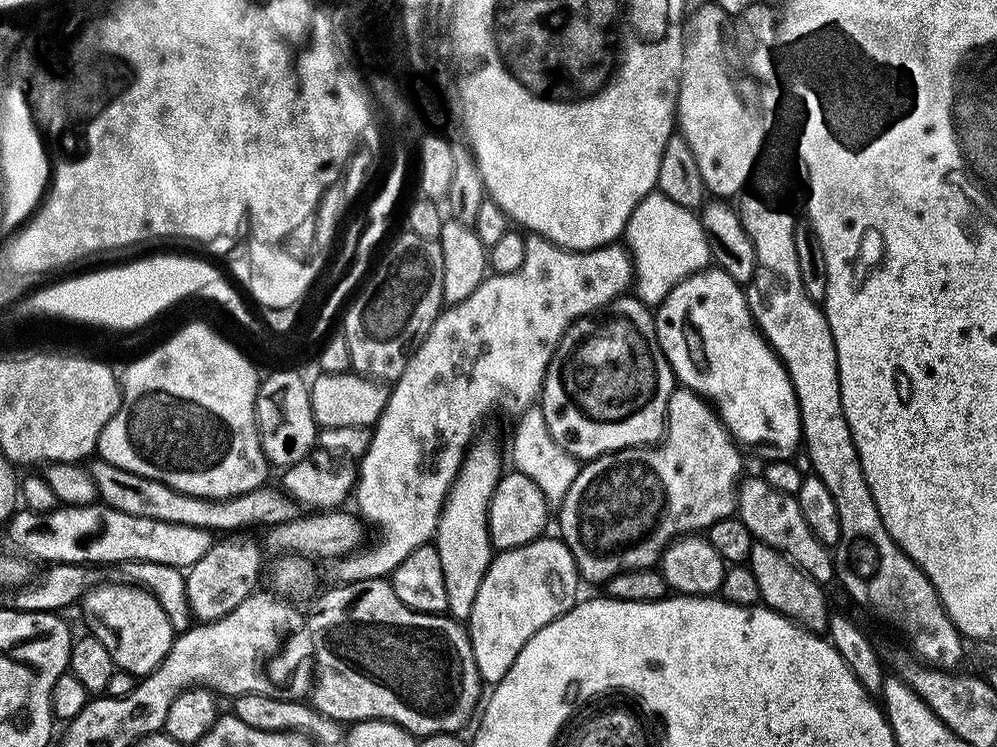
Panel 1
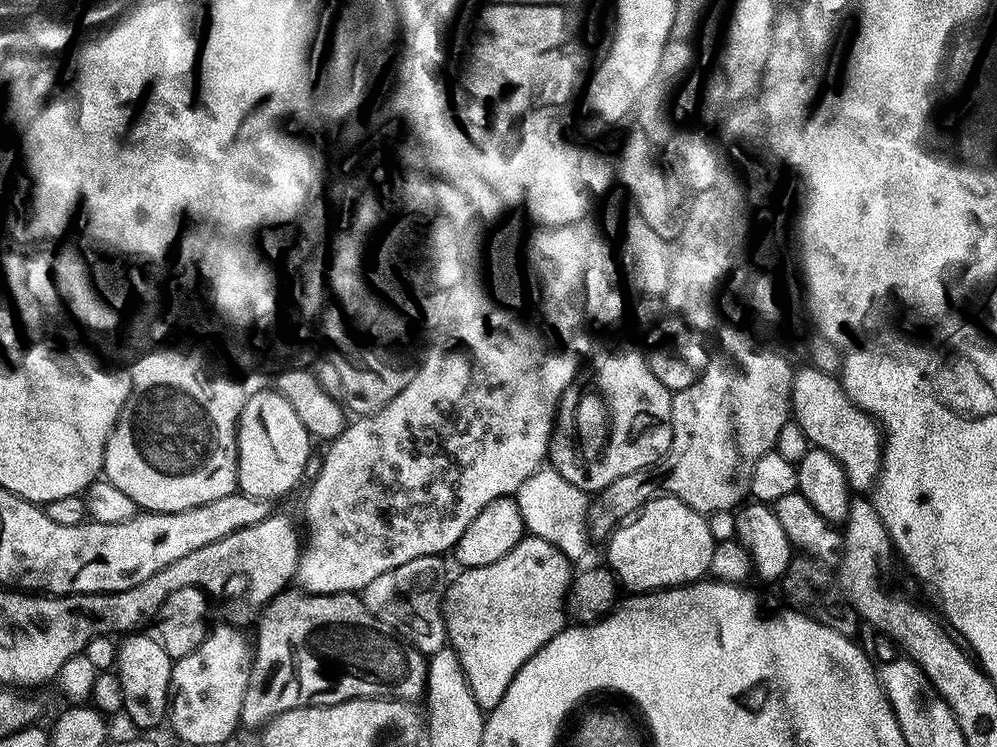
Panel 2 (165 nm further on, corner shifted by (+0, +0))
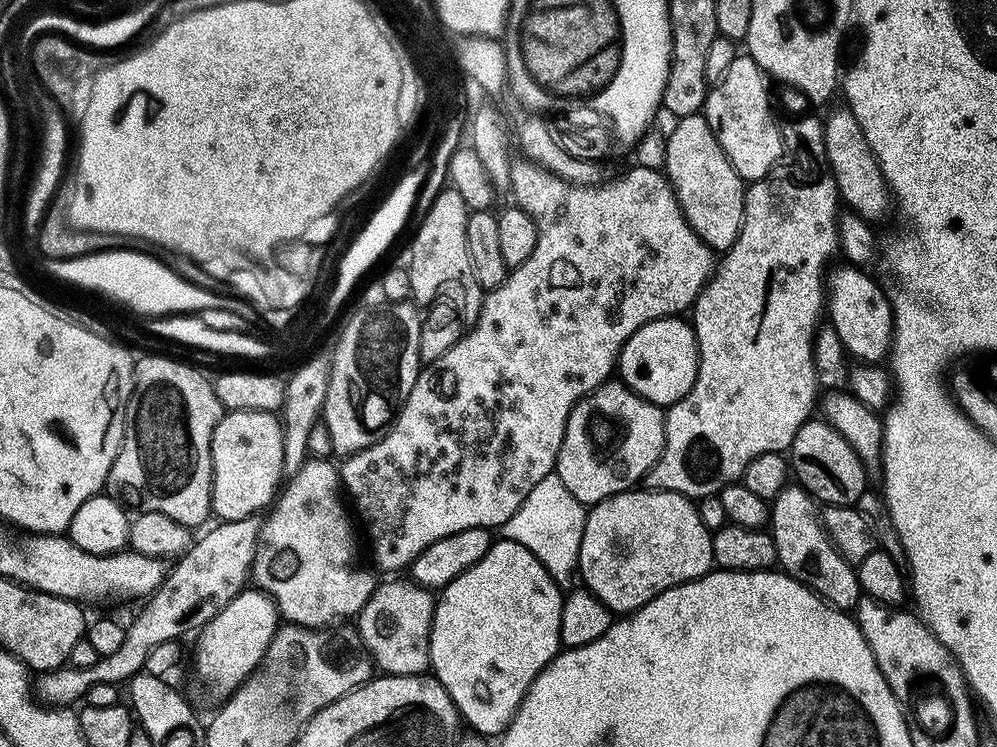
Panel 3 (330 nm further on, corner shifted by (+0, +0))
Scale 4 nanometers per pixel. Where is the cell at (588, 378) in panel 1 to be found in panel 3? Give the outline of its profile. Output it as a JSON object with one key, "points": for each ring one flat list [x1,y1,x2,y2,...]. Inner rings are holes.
{"points":[[612,378,600,385,595,392,588,393,572,407,570,418,564,431,564,447,560,450,558,475,566,482,566,490,586,506,602,502,637,487,645,479,648,471,658,461,664,449,664,418,661,405,651,404,634,394,619,379]]}

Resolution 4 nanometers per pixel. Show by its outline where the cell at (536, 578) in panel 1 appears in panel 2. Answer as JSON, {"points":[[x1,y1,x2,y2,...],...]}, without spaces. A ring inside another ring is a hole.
{"points":[[526,534,518,546,514,546,510,554,498,558,498,562,463,569,457,580,455,577,450,588,450,607,446,612,446,640,450,648,457,652,466,682,483,710,494,709,498,702,502,702,518,670,522,670,526,661,569,623,568,608,570,612,570,601,574,596,572,568,573,561,568,560,558,546,550,546,550,542]]}

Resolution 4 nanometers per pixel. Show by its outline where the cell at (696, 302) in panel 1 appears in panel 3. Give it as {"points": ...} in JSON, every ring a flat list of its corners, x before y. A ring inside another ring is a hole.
{"points":[[679,315,664,316,661,320,643,324,624,343,618,361,618,376,625,386,643,400,671,406,690,394,698,374,699,357,696,331,691,323]]}

